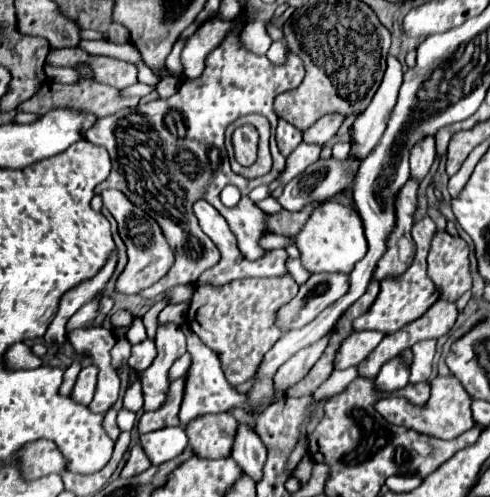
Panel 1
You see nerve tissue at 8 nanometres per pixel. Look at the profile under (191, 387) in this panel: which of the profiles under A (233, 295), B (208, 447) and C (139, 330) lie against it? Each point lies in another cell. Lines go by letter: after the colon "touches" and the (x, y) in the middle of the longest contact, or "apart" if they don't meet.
A: touches (212, 351)
B: touches (206, 414)
C: apart

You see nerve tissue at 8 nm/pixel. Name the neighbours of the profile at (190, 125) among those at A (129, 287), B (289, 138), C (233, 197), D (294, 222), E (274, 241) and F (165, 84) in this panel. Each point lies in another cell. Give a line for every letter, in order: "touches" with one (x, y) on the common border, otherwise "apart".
A: touches (156, 223)
B: touches (276, 140)
C: touches (224, 188)
D: touches (265, 223)
E: touches (259, 242)
F: touches (171, 95)

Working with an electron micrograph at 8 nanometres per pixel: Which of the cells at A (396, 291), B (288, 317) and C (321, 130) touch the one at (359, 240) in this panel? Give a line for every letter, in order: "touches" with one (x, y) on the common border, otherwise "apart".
A: apart
B: touches (329, 273)
C: apart

